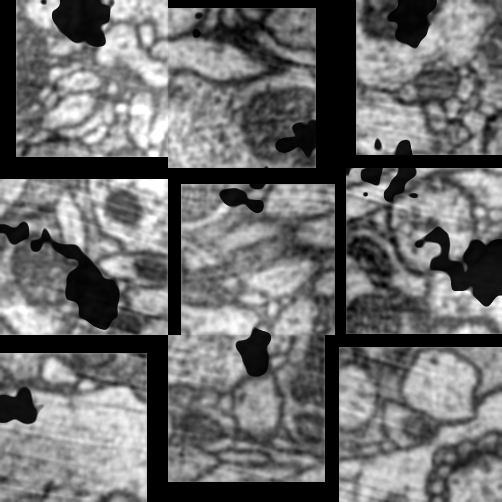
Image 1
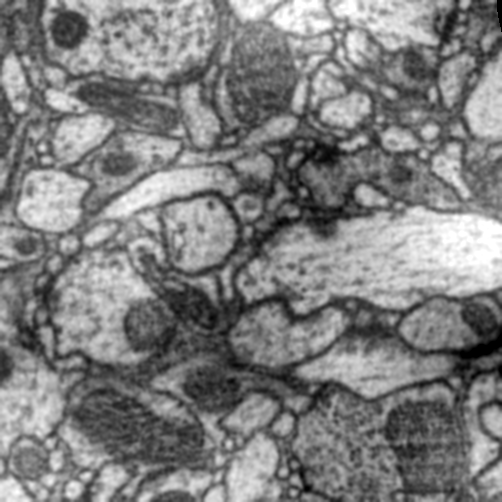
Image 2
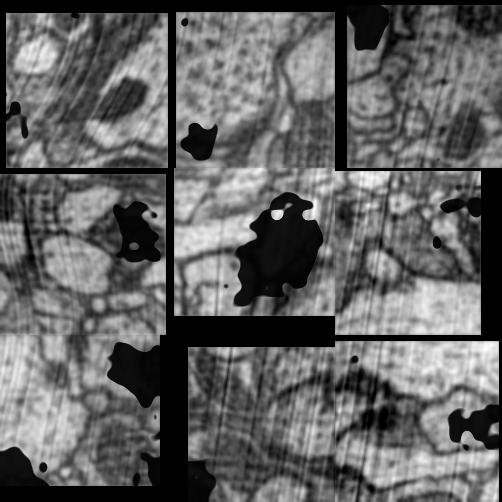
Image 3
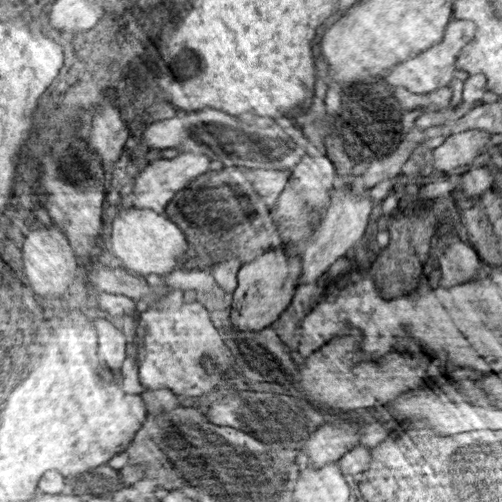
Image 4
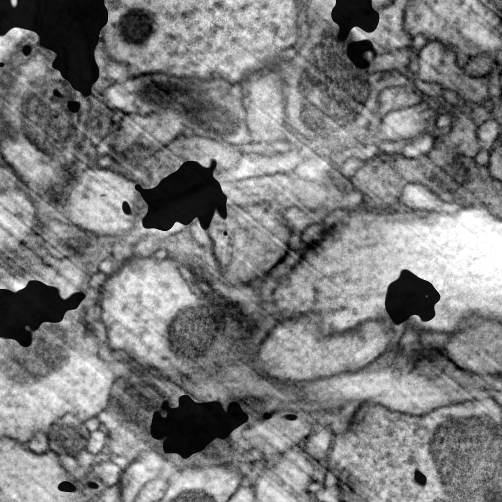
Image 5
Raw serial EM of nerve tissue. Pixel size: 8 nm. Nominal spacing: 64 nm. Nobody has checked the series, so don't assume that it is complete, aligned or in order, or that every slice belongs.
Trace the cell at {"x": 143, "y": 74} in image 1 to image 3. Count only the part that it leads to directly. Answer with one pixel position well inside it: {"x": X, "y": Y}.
{"x": 415, "y": 125}

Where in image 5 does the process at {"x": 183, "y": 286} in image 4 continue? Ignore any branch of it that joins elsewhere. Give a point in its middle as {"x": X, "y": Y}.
{"x": 149, "y": 246}

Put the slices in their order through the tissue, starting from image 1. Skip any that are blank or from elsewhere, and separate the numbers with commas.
1, 5, 2, 3, 4

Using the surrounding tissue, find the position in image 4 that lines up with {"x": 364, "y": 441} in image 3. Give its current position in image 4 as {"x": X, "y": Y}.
{"x": 421, "y": 399}

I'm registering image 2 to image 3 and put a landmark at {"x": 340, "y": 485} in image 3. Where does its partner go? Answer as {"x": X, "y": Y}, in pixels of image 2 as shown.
{"x": 334, "y": 393}

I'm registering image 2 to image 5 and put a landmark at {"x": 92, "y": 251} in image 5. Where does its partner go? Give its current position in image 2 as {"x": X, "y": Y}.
{"x": 37, "y": 249}

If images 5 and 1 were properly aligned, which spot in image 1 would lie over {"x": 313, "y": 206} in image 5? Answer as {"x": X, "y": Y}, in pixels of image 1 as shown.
{"x": 497, "y": 204}

